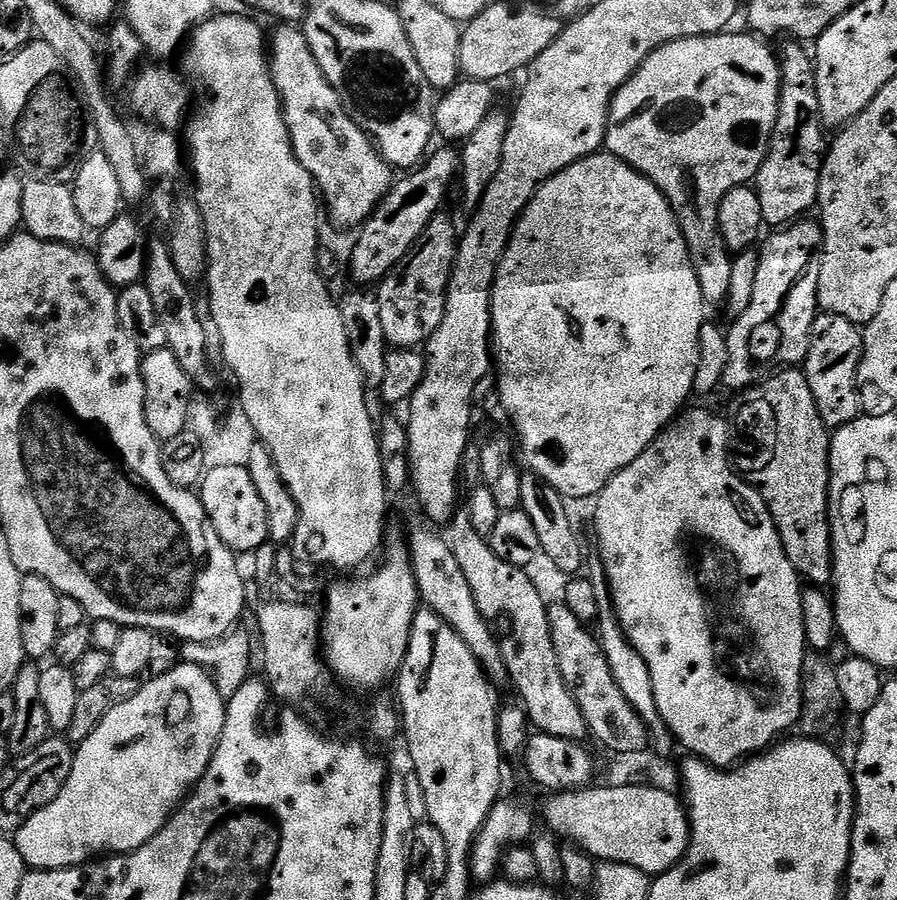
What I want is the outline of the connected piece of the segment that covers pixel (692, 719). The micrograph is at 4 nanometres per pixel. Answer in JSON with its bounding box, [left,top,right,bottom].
[594,408,806,769]

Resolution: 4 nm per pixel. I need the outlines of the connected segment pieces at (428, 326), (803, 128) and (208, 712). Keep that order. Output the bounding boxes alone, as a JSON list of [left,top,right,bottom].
[[376,214,458,348],[754,42,826,230],[14,662,227,869]]

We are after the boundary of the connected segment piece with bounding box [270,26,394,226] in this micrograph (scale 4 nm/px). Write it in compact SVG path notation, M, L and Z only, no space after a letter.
M280 26L276 33L270 36L270 63L272 65L272 81L280 95L280 105L284 108L284 121L290 130L290 138L294 146L294 154L298 158L298 162L302 162L302 166L312 175L312 179L316 181L316 187L319 195L328 203L328 212L332 215L332 220L336 224L356 224L363 225L364 221L371 216L372 211L384 201L385 194L392 189L394 183L394 172L388 163L384 161L380 155L380 149L376 147L372 137L367 136L365 132L350 119L347 110L344 108L343 102L340 101L340 95L334 90L334 86L330 86L330 82L326 78L326 74L322 74L322 66L318 66L318 62L314 58L314 54L308 48L308 43L304 37L303 31L296 26Z

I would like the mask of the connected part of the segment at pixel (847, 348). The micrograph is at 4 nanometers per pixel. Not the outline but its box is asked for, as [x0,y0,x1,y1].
[802,312,864,430]

